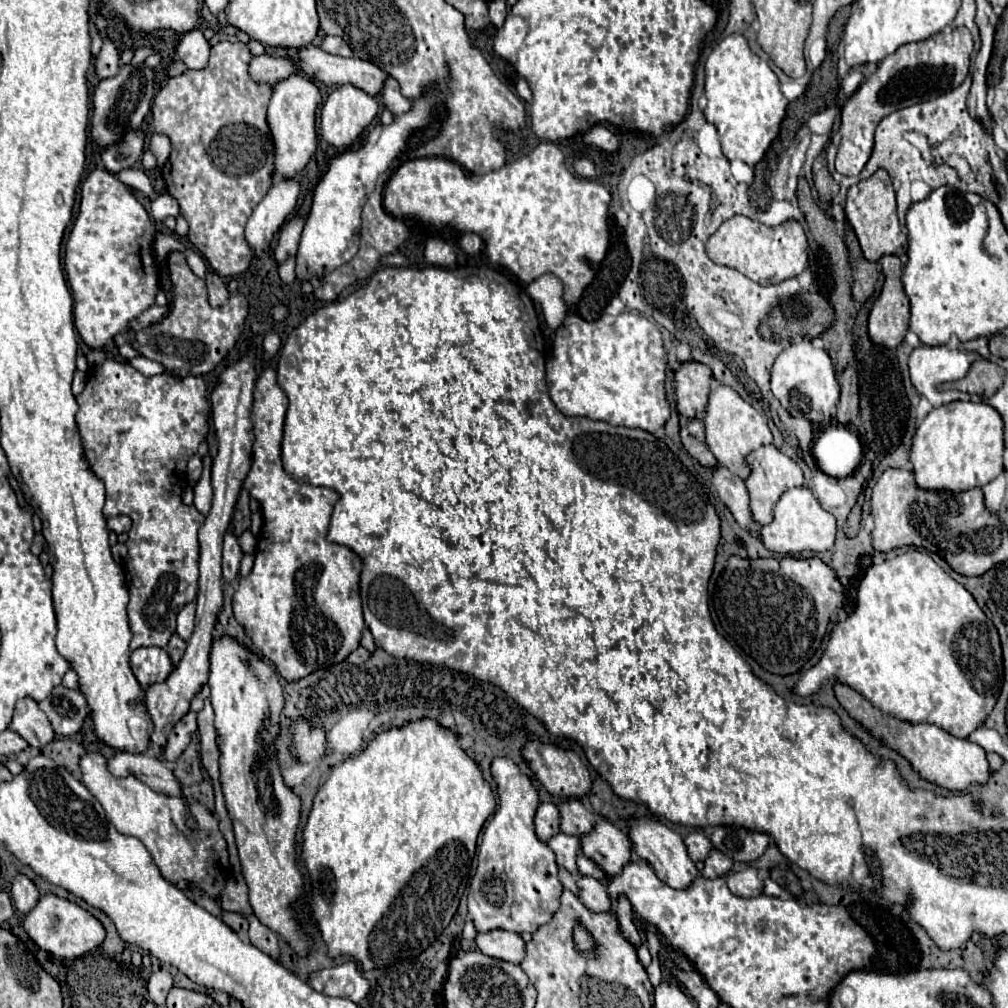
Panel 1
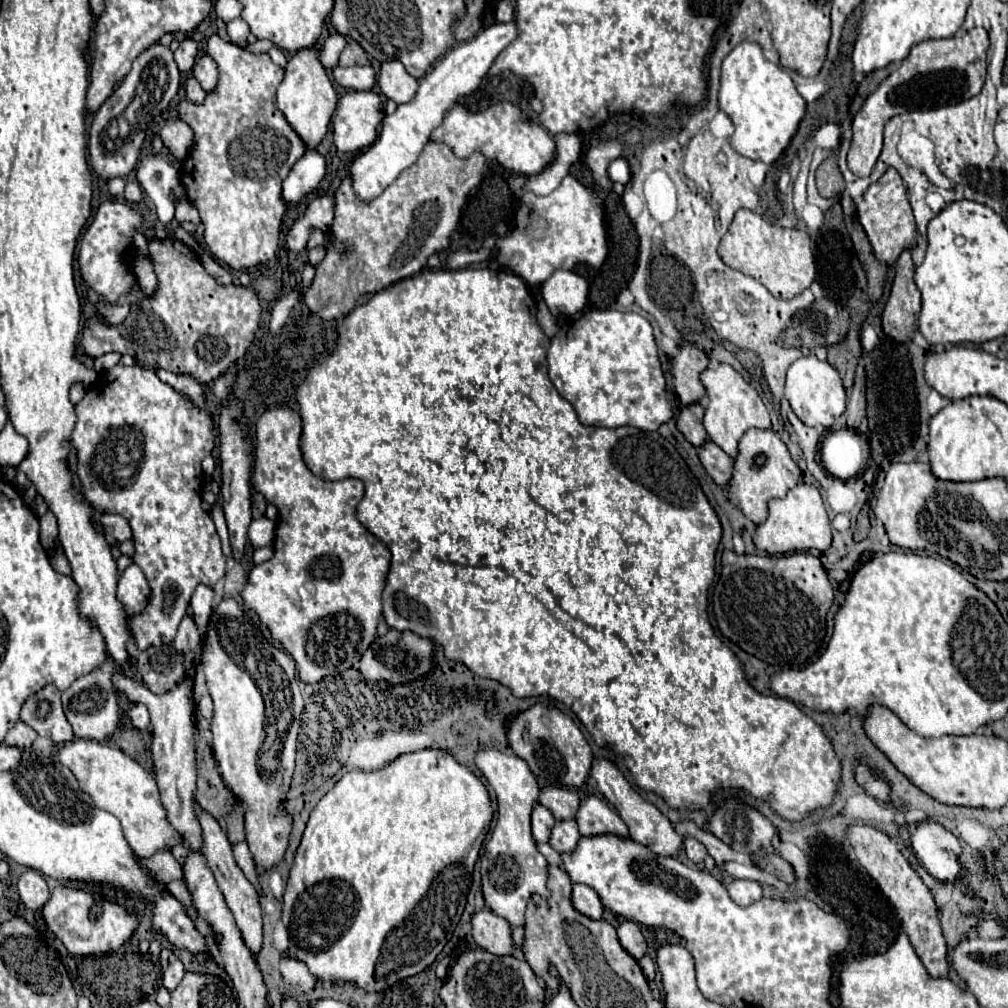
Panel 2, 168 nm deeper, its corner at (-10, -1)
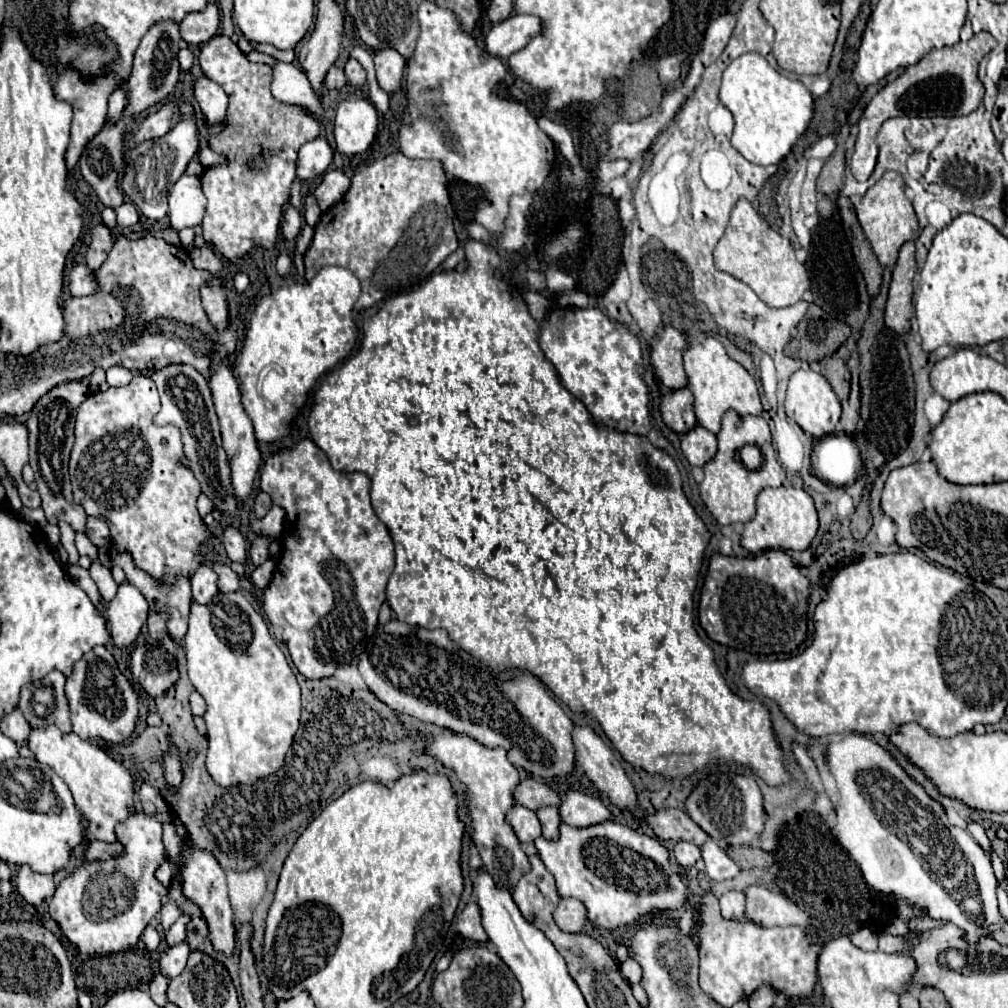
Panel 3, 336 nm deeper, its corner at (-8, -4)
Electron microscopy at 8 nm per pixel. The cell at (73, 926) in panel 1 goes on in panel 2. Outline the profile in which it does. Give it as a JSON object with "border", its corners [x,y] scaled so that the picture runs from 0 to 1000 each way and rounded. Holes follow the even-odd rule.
{"border":[[[56,879],[52,883],[50,893],[44,897],[42,903],[46,919],[62,933],[69,946],[83,948],[83,946],[105,946],[117,942],[137,919],[137,913],[121,899],[111,895],[95,895],[91,885]]]}

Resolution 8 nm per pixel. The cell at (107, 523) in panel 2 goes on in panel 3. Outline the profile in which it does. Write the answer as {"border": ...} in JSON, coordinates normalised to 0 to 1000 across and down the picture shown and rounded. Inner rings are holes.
{"border":[[[87,513],[87,517],[85,517],[85,531],[87,531],[87,535],[89,535],[97,545],[109,539],[109,527],[107,527],[105,519],[101,519],[101,517],[95,515],[95,513]]]}

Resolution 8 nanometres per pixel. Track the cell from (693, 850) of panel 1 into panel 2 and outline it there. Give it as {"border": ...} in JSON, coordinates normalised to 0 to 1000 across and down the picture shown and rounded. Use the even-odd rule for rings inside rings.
{"border":[[[685,829],[679,833],[679,845],[690,857],[698,855],[698,851],[702,849],[702,843],[698,841],[698,837],[694,837],[690,831],[685,831]]]}

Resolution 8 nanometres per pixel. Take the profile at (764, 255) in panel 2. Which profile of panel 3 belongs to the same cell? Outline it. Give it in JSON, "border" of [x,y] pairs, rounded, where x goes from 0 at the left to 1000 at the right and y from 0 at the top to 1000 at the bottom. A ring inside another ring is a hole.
{"border":[[[734,197],[726,207],[720,231],[708,245],[708,263],[746,285],[746,289],[764,305],[788,303],[804,285],[800,265],[790,259],[784,239],[764,227],[764,223],[740,197]]]}

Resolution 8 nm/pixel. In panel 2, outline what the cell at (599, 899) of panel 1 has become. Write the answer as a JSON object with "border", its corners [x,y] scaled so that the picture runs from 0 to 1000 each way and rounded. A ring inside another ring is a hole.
{"border":[[[569,877],[567,895],[571,897],[571,903],[583,911],[595,913],[599,907],[599,897],[597,897],[595,889],[581,877]]]}

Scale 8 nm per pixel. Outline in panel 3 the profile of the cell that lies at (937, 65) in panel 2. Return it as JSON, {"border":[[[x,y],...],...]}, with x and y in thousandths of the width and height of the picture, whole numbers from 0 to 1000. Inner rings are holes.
{"border":[[[973,31],[960,41],[960,45],[948,43],[944,47],[925,49],[921,53],[921,57],[917,57],[913,63],[901,66],[889,80],[881,82],[875,90],[871,90],[867,94],[867,98],[861,102],[861,106],[857,108],[857,112],[853,116],[849,150],[847,150],[845,164],[843,164],[845,174],[851,180],[859,180],[867,170],[869,156],[871,156],[869,132],[879,118],[893,116],[893,114],[901,114],[901,116],[929,116],[929,114],[952,116],[952,114],[960,114],[960,112],[970,108],[970,104],[976,96],[976,86],[970,78],[970,63],[972,63],[972,58],[988,47],[989,42],[982,33]]]}

